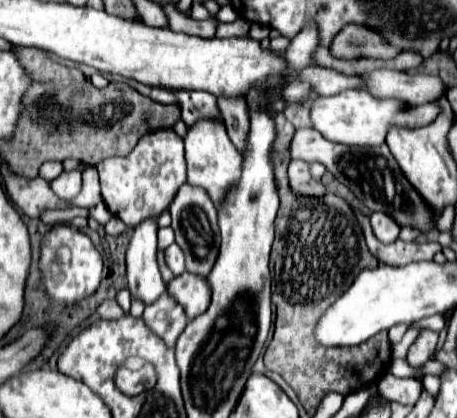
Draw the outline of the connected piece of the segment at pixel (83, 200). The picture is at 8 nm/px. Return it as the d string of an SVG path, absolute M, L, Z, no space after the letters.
M94 166L86 168L86 172L82 174L82 178L84 178L82 192L70 204L82 206L82 208L90 208L92 204L98 204L98 200L102 200L102 196L100 196L100 180L98 180L96 168Z

